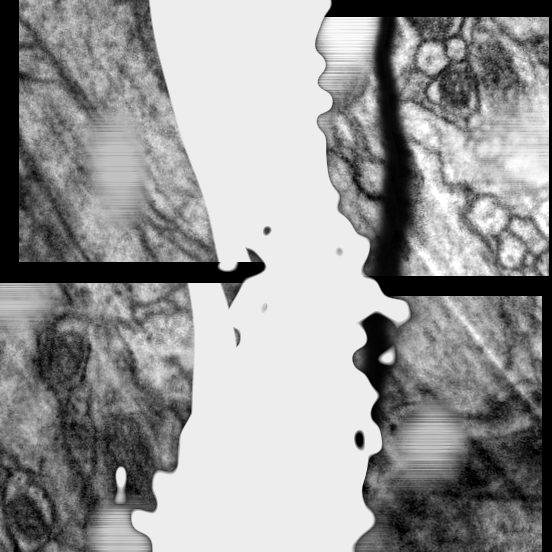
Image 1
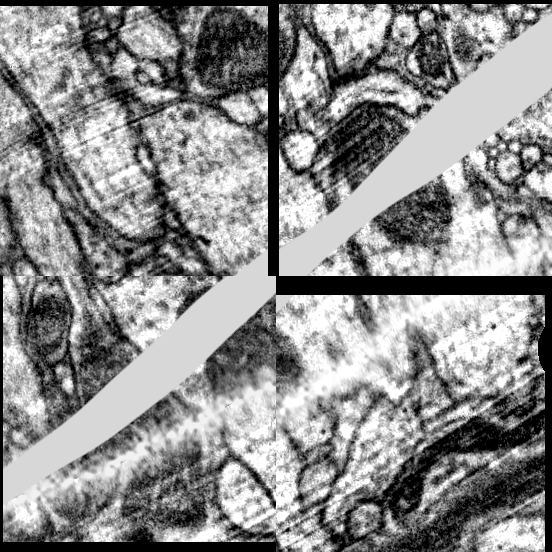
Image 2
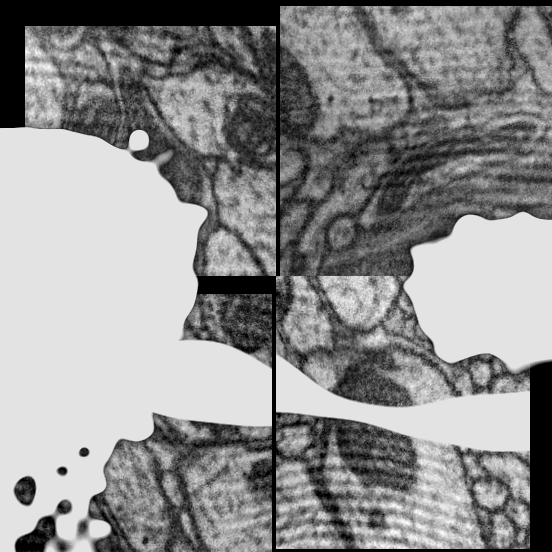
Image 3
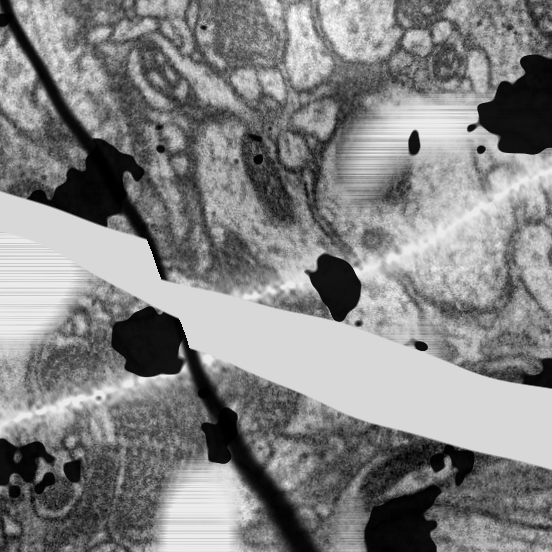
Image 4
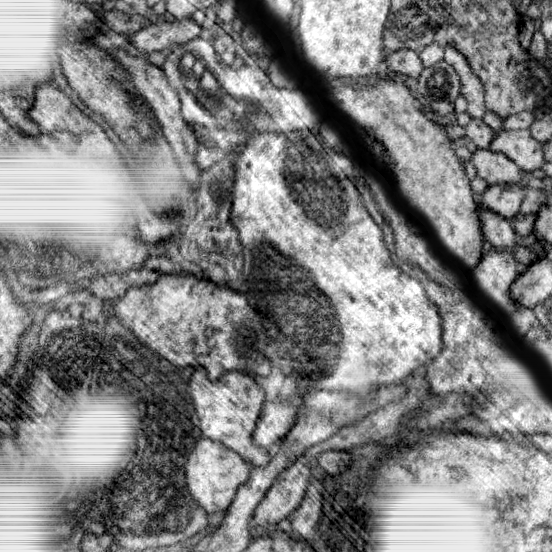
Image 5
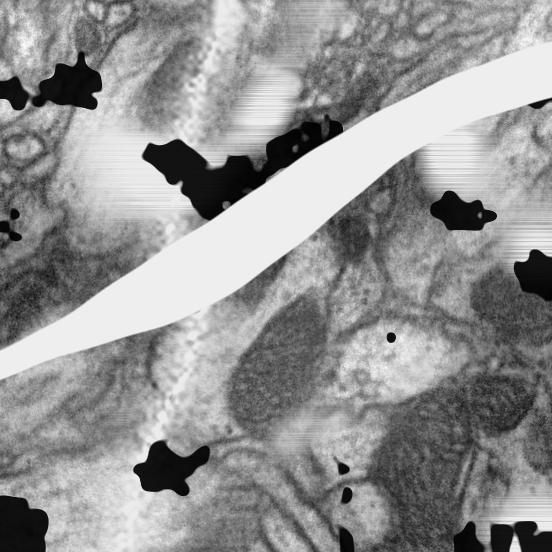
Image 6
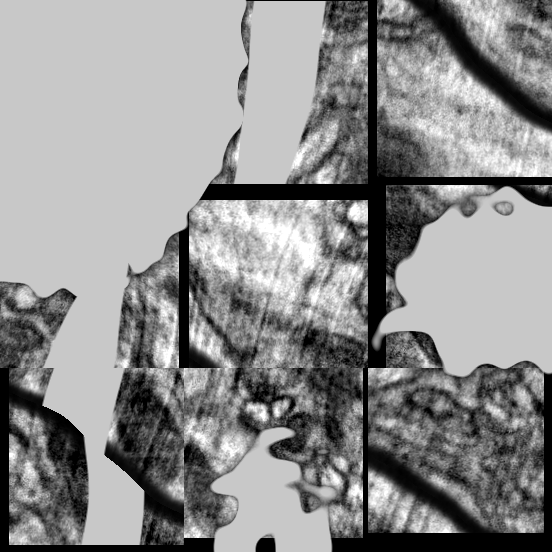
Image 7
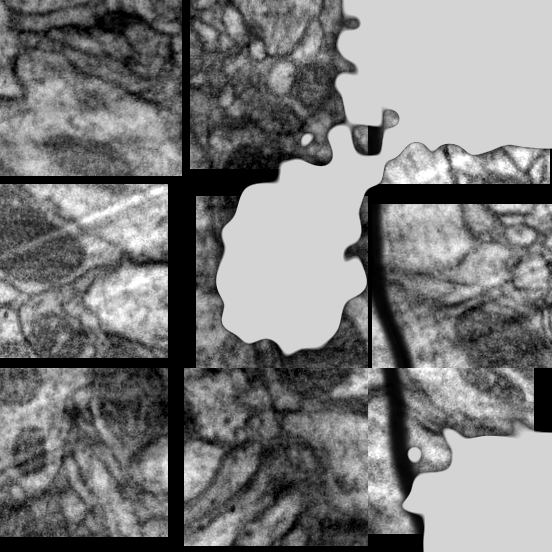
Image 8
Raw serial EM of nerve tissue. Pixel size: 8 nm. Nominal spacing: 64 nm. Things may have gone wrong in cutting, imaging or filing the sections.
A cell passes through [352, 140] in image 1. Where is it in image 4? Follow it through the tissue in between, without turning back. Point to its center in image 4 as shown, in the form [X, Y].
[273, 84]

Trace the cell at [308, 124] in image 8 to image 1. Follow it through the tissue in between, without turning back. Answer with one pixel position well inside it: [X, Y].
[375, 178]

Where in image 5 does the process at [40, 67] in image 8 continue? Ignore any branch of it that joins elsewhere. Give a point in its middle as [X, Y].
[79, 144]

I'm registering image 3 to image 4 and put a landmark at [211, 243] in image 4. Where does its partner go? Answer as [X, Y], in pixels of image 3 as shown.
[247, 42]

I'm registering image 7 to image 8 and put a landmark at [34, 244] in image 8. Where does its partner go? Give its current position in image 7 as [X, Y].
[408, 234]

